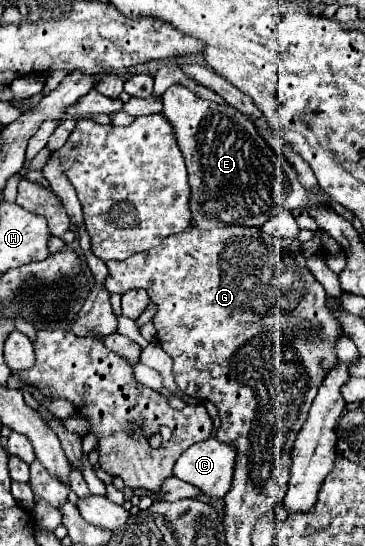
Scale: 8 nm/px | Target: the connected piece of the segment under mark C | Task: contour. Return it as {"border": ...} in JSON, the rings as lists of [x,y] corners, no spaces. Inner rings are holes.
{"border":[[[208,438],[184,450],[174,464],[174,476],[196,486],[202,494],[220,500],[232,486],[234,446]]]}

